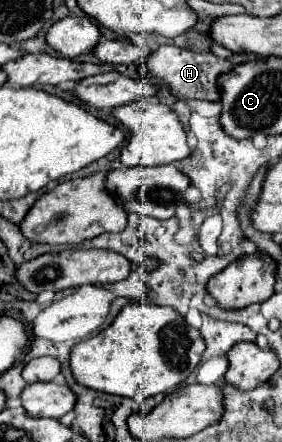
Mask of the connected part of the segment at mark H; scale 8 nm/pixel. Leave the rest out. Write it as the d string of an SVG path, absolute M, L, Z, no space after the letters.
M159 46L153 54L147 56L145 64L139 68L143 74L151 74L163 80L175 98L201 98L201 100L219 100L217 76L231 68L229 60L221 60L211 52L193 52L179 46Z

